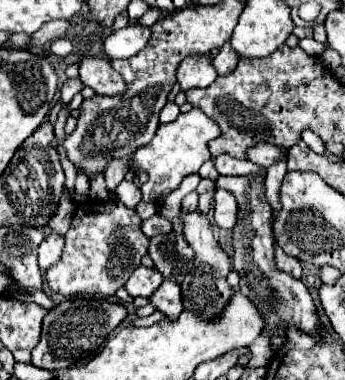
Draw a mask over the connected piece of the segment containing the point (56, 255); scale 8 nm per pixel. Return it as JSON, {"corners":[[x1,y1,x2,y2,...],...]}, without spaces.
{"corners":[[51,231,43,239,43,243,39,245,39,267,41,267,43,273,61,259,63,245,65,245,65,239,59,233,55,233,55,231]]}

